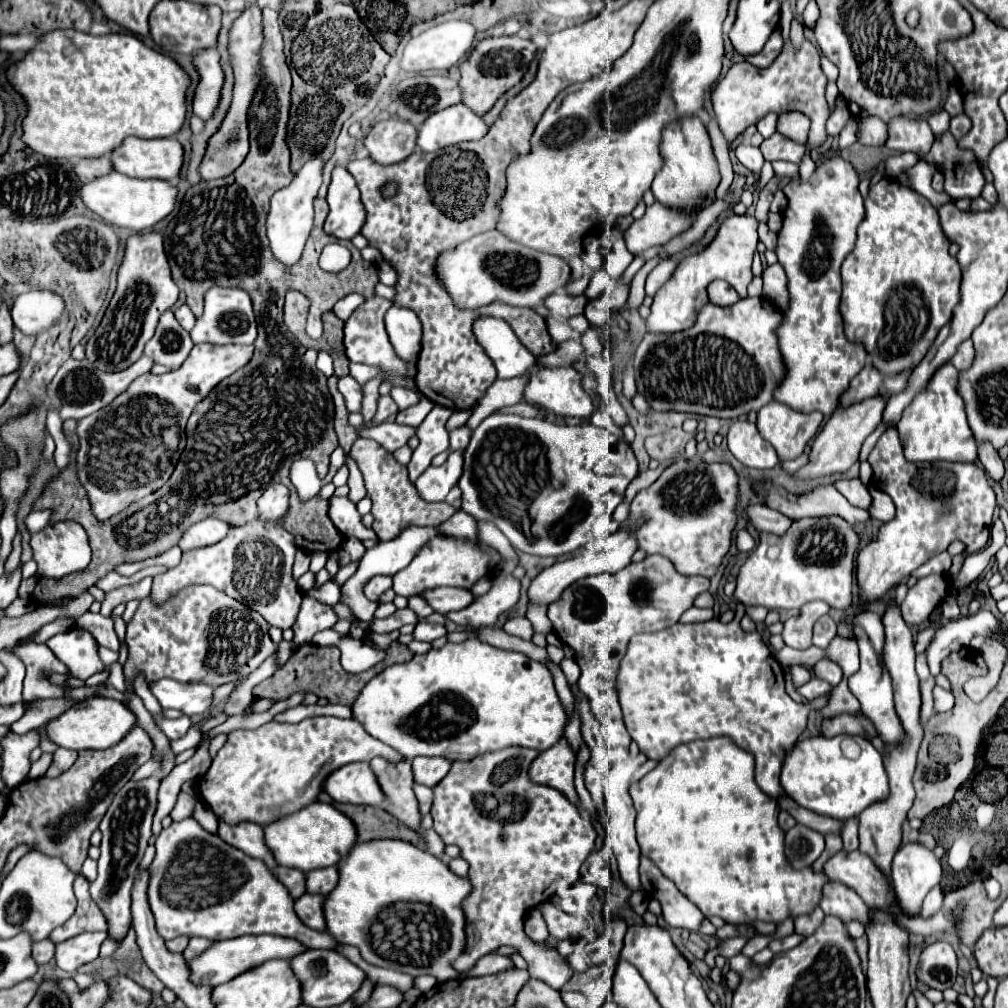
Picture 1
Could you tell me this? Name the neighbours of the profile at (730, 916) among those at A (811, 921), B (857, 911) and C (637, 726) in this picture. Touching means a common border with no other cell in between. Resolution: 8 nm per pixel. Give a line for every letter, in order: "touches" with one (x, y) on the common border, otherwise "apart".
A: touches (806, 914)
B: touches (822, 892)
C: touches (732, 743)

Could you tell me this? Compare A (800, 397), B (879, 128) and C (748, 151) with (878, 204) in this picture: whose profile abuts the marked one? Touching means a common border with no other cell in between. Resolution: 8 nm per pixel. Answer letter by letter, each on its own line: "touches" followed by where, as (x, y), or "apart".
A: touches (841, 287)
B: apart
C: apart

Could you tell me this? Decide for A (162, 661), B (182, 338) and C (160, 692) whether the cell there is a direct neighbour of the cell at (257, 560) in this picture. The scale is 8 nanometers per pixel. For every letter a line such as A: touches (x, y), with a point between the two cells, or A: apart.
A: touches (220, 591)
B: apart
C: apart

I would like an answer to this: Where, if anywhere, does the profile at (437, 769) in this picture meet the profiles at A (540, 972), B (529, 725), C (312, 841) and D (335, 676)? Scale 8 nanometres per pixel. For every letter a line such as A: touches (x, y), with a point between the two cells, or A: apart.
A: touches (444, 776)
B: touches (433, 756)
C: apart
D: apart

